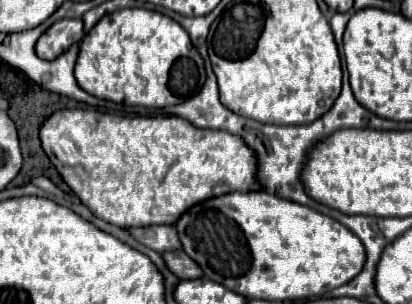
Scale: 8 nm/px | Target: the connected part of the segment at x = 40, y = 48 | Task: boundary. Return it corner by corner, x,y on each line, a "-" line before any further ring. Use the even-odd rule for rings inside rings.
60,19
56,21
36,43
36,53
40,59
52,61
66,53
74,43
84,39
82,19

